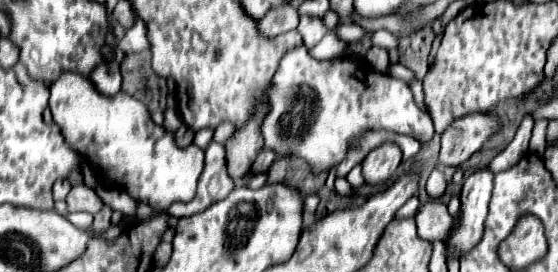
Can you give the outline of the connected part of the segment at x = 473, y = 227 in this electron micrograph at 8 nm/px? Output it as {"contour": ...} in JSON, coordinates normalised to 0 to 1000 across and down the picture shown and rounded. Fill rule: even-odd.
{"contour":[[[860,618],[832,662],[828,684],[828,824],[817,831],[799,882],[799,941],[839,926],[867,853],[867,809],[875,787],[875,750],[882,728],[885,640],[875,618]]]}

